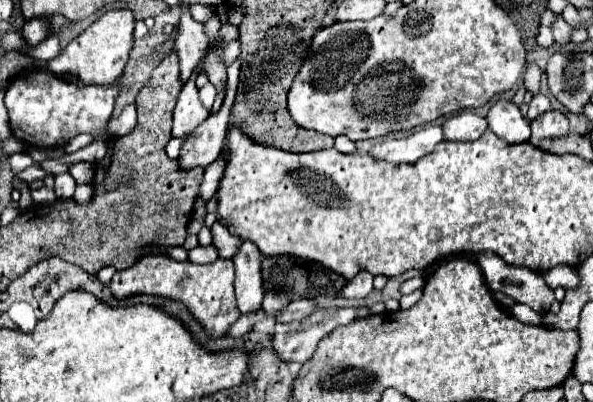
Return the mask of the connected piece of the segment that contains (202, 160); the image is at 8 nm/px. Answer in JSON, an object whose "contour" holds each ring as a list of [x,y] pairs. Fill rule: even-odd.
{"contour":[[[241,60],[233,62],[227,68],[229,82],[227,82],[227,94],[225,94],[221,110],[211,114],[201,126],[197,126],[197,130],[191,132],[189,140],[183,144],[181,154],[177,158],[181,164],[181,170],[189,170],[195,166],[207,168],[221,154],[221,148],[225,146],[225,136],[227,136],[229,112],[231,112],[231,106],[233,106],[233,100],[237,94],[239,66],[241,66]]]}

